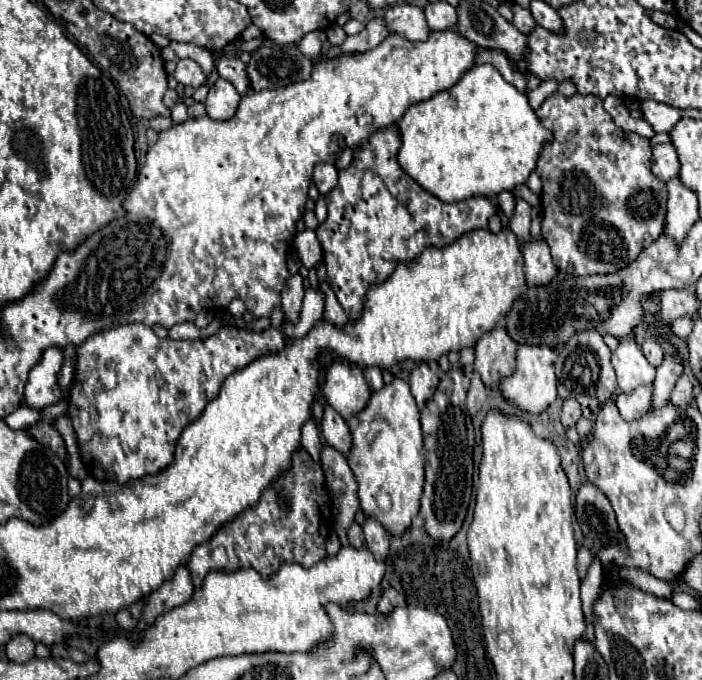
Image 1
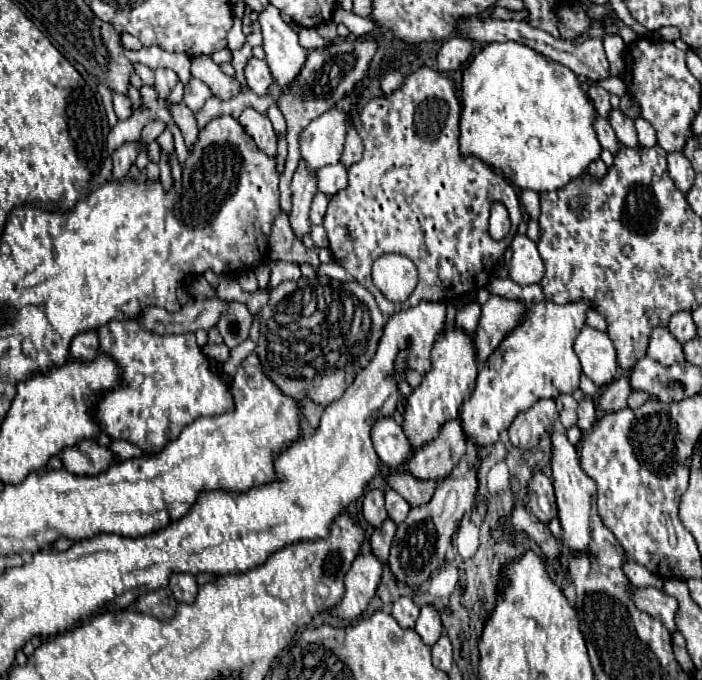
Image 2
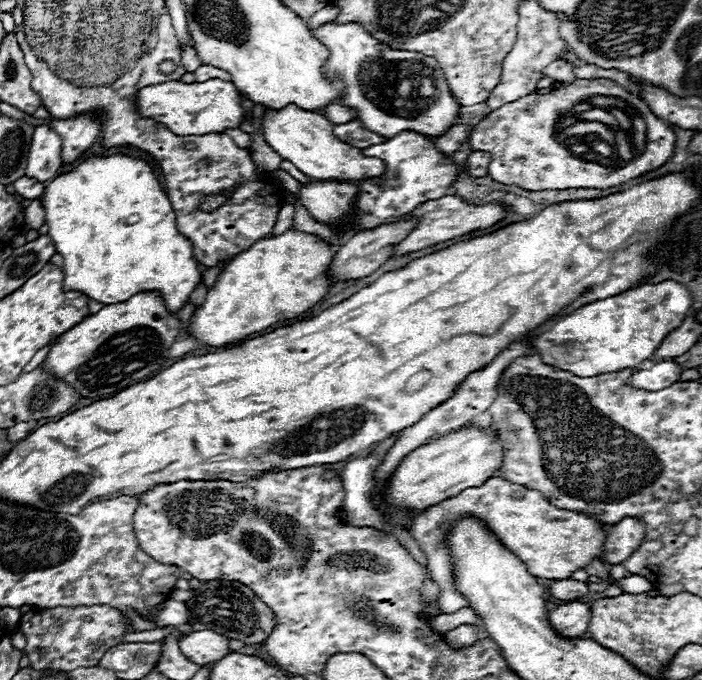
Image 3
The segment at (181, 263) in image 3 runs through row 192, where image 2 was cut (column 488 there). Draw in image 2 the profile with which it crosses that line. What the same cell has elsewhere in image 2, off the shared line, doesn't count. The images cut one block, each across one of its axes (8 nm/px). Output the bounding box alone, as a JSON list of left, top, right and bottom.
[460,42,602,192]

